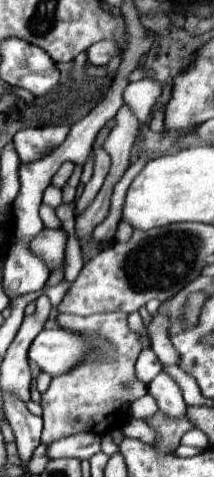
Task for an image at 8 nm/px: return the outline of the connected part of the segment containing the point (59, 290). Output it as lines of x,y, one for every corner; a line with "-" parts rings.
62,280
62,282
58,283
55,287
44,288
40,291
36,291
36,294
38,294
38,297
42,293
46,294
49,299
53,301
53,306
56,307
62,301
62,298
69,290
69,288
70,284
67,281

